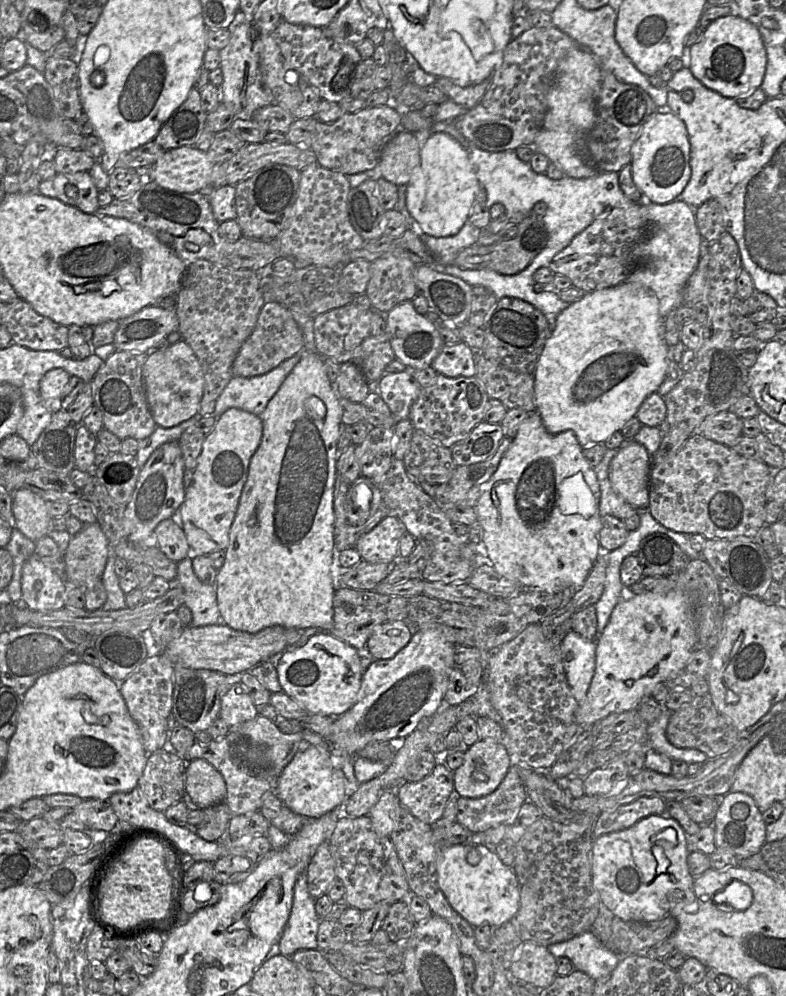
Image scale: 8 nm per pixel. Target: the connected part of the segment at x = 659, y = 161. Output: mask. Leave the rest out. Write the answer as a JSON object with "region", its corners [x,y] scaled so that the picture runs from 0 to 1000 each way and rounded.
{"region":[[[832,112],[804,146],[802,165],[805,182],[823,203],[858,202],[879,178],[878,144],[872,123],[856,112]]]}

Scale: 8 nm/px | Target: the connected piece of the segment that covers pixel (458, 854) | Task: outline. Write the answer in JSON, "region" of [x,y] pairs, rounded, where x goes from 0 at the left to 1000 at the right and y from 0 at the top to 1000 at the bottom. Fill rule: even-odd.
{"region":[[[565,848],[556,861],[556,887],[573,910],[602,931],[623,929],[630,932],[650,925],[662,911],[662,891],[651,870],[639,866],[628,850],[618,848]],[[606,851],[611,864],[606,868],[594,865],[594,857]]]}

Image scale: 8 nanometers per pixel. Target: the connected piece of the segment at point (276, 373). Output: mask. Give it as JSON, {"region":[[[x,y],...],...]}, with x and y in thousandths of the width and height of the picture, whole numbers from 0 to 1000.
{"region":[[[378,354],[335,377],[314,380],[295,379],[276,400],[271,417],[277,420],[291,410],[303,410],[332,418],[341,404],[382,359],[383,354]]]}

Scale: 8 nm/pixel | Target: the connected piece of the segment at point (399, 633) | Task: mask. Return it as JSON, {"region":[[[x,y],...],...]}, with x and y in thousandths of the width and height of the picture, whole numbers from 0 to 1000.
{"region":[[[491,623],[476,631],[464,651],[477,663],[497,662],[523,641],[515,623]]]}

